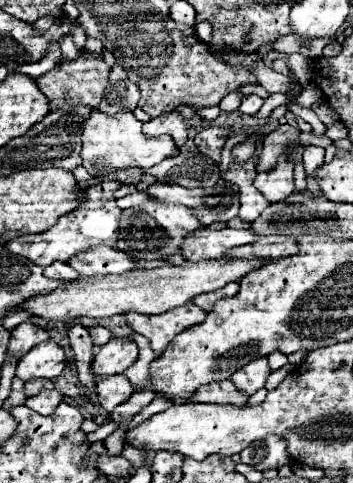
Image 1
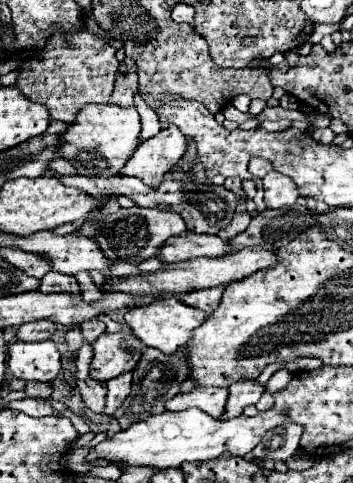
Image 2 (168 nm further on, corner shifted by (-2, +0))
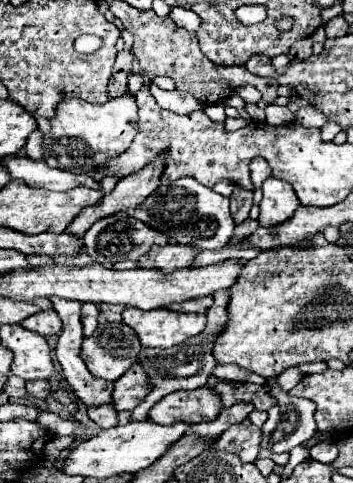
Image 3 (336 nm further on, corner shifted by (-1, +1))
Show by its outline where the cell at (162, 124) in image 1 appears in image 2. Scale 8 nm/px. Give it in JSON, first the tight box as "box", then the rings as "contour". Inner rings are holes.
{"box":[120,126,186,186],"contour":[[[166,126],[156,136],[144,140],[120,174],[138,176],[150,186],[158,186],[162,176],[186,152],[186,138],[176,126]]]}

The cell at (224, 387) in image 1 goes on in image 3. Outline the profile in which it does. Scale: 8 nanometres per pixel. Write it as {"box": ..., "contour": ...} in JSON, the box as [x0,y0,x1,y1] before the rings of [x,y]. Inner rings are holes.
{"box":[147,387,221,425],"contour":[[[209,387],[193,389],[193,391],[177,391],[169,393],[151,407],[147,419],[159,425],[175,425],[175,423],[203,423],[213,421],[221,411],[221,401],[213,397]]]}

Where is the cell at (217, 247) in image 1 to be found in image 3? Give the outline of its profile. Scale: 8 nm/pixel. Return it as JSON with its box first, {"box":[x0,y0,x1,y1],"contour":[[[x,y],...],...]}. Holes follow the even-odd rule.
{"box":[137,245,199,273],"contour":[[[165,245],[165,247],[153,247],[149,253],[139,257],[137,267],[141,269],[159,269],[163,273],[173,273],[175,269],[189,267],[195,253],[199,253],[193,247],[181,247],[181,245]]]}

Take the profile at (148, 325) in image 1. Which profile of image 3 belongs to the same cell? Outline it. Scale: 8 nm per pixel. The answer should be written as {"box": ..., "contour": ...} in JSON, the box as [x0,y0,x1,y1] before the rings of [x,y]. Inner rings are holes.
{"box":[123,307,205,349],"contour":[[[125,307],[123,323],[127,323],[145,347],[167,349],[201,333],[205,329],[205,315],[201,313],[175,313],[169,309],[141,311]]]}

